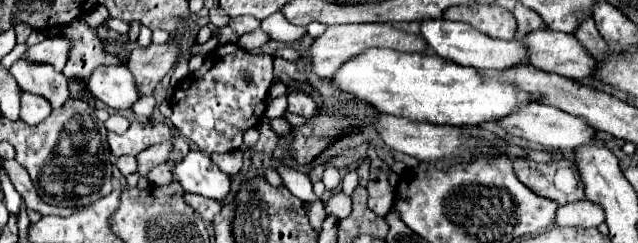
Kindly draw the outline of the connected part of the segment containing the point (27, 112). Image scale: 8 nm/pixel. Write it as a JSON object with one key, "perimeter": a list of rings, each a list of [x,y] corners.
{"perimeter":[[[23,92],[23,96],[21,96],[21,114],[19,116],[29,126],[35,126],[35,124],[43,122],[51,112],[53,112],[53,108],[43,96],[31,94],[31,92]]]}

